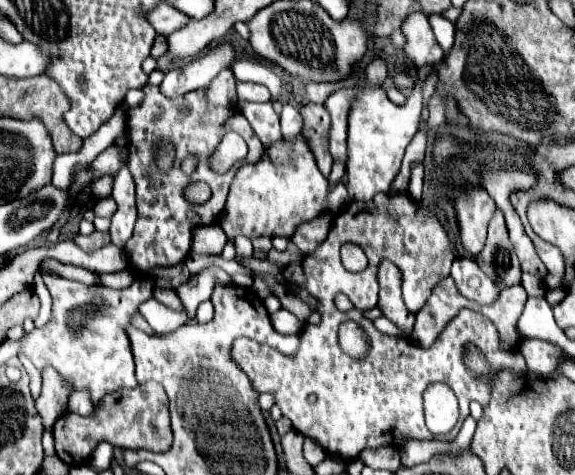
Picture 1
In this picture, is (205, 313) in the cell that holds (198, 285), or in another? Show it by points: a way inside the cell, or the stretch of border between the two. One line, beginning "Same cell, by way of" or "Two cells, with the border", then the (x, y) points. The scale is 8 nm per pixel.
Two cells, with the border (194, 321), (197, 308), (204, 301), (211, 300)

